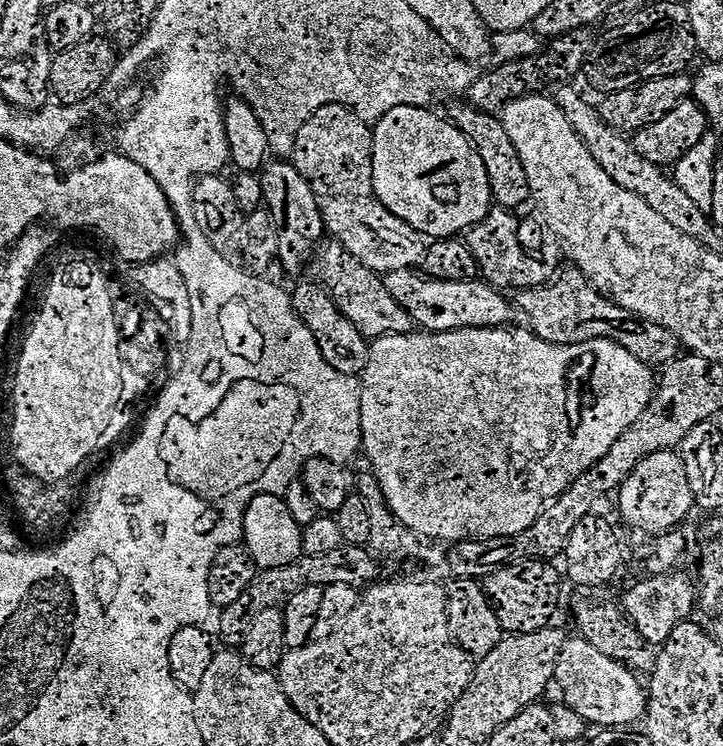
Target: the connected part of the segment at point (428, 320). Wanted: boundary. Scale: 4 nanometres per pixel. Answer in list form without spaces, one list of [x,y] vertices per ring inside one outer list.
[[[394,270],[383,277],[386,290],[394,302],[410,314],[415,325],[420,324],[425,333],[457,332],[463,328],[502,328],[509,323],[512,308],[503,291],[492,287],[483,279],[434,280],[412,270]]]

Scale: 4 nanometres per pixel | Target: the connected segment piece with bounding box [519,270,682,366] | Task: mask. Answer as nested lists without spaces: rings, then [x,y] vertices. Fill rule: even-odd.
[[[569,270],[561,271],[549,284],[539,284],[537,288],[525,288],[519,293],[520,308],[524,311],[527,327],[538,338],[548,340],[552,344],[581,344],[587,340],[613,340],[620,344],[634,358],[638,358],[649,366],[667,365],[681,355],[682,345],[680,339],[666,326],[660,326],[649,320],[643,320],[641,316],[635,316],[630,310],[618,306],[613,300],[603,296],[594,285],[584,277],[581,272]]]

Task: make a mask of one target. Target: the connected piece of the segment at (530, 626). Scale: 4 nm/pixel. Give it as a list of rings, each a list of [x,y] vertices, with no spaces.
[[[522,560],[519,564],[507,564],[487,573],[483,577],[484,592],[492,604],[493,610],[498,614],[498,622],[503,626],[505,633],[534,634],[534,630],[542,630],[553,623],[556,616],[556,607],[560,604],[560,576],[556,573],[557,565],[543,560]]]

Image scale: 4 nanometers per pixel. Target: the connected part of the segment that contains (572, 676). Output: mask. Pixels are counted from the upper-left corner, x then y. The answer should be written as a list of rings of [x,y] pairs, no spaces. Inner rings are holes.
[[[565,639],[562,654],[556,663],[555,683],[564,691],[563,703],[568,705],[589,725],[604,730],[624,730],[635,720],[643,721],[646,716],[646,688],[640,685],[637,673],[614,658],[605,656],[581,639]]]

